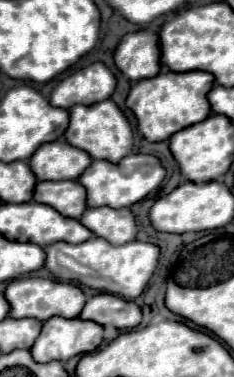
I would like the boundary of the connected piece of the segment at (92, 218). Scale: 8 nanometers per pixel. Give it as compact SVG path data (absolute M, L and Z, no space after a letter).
M97 207L87 209L79 219L93 235L109 241L111 245L123 245L135 239L137 225L129 209Z

